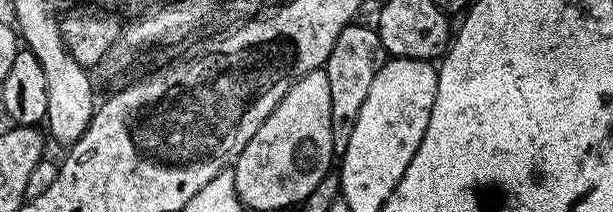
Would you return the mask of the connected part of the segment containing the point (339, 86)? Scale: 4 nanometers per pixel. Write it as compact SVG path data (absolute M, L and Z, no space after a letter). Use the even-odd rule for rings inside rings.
M353 21L346 29L342 29L342 33L338 33L338 41L334 41L334 49L330 49L328 62L322 68L330 81L333 156L339 157L346 153L354 121L358 121L358 109L362 109L362 101L366 101L366 93L370 93L370 85L385 55L380 34L376 32L375 26L363 27L360 21Z

